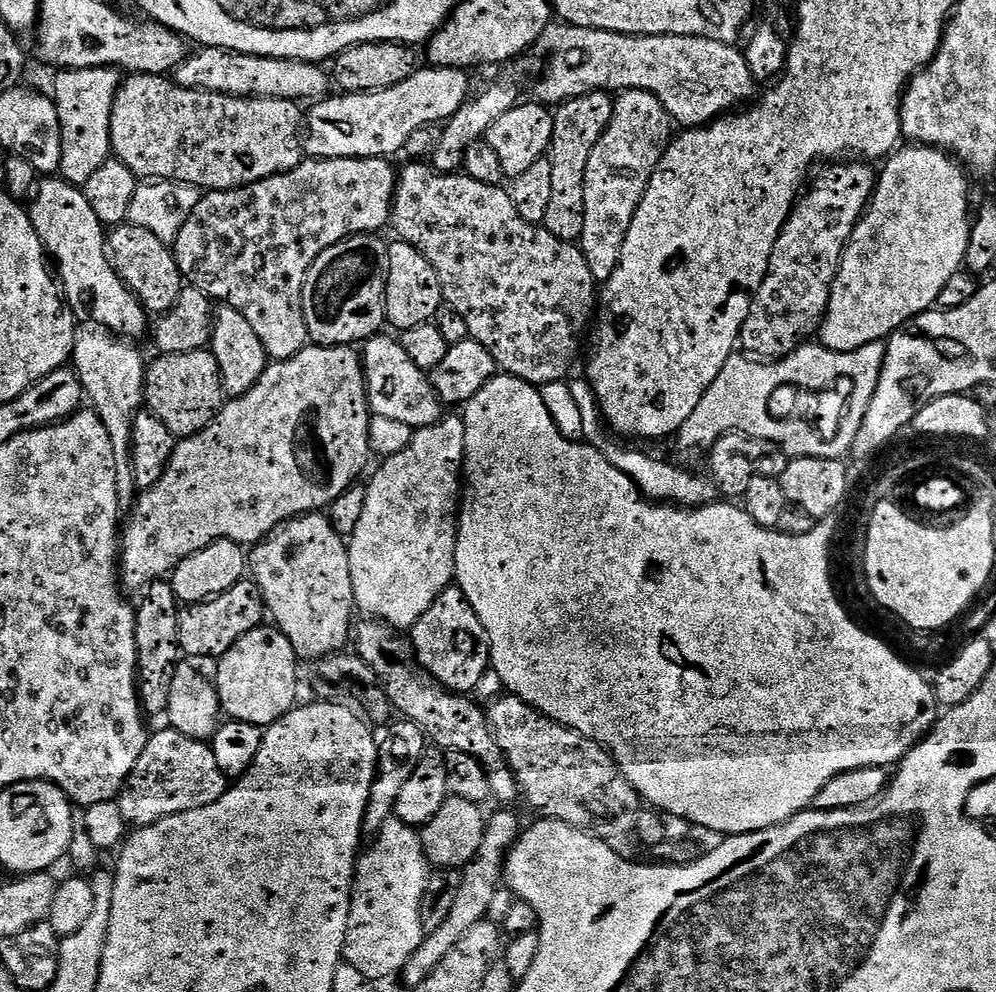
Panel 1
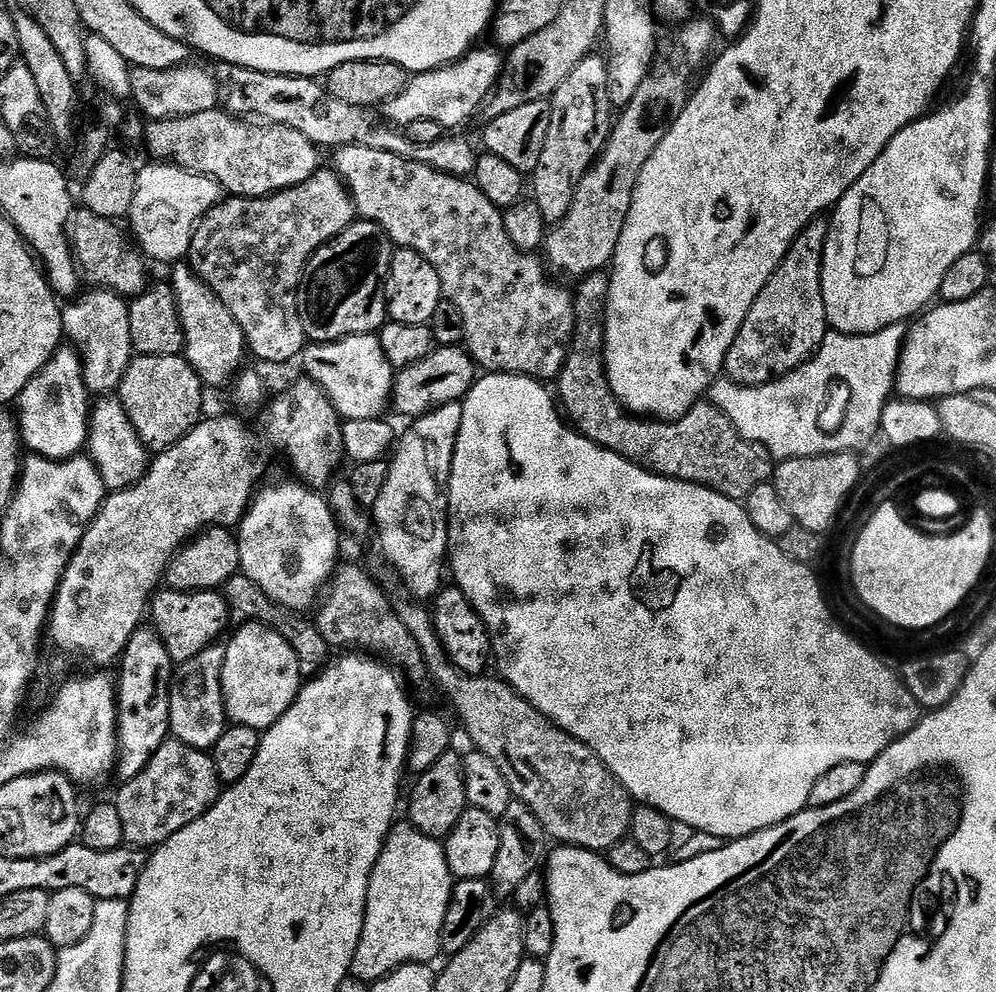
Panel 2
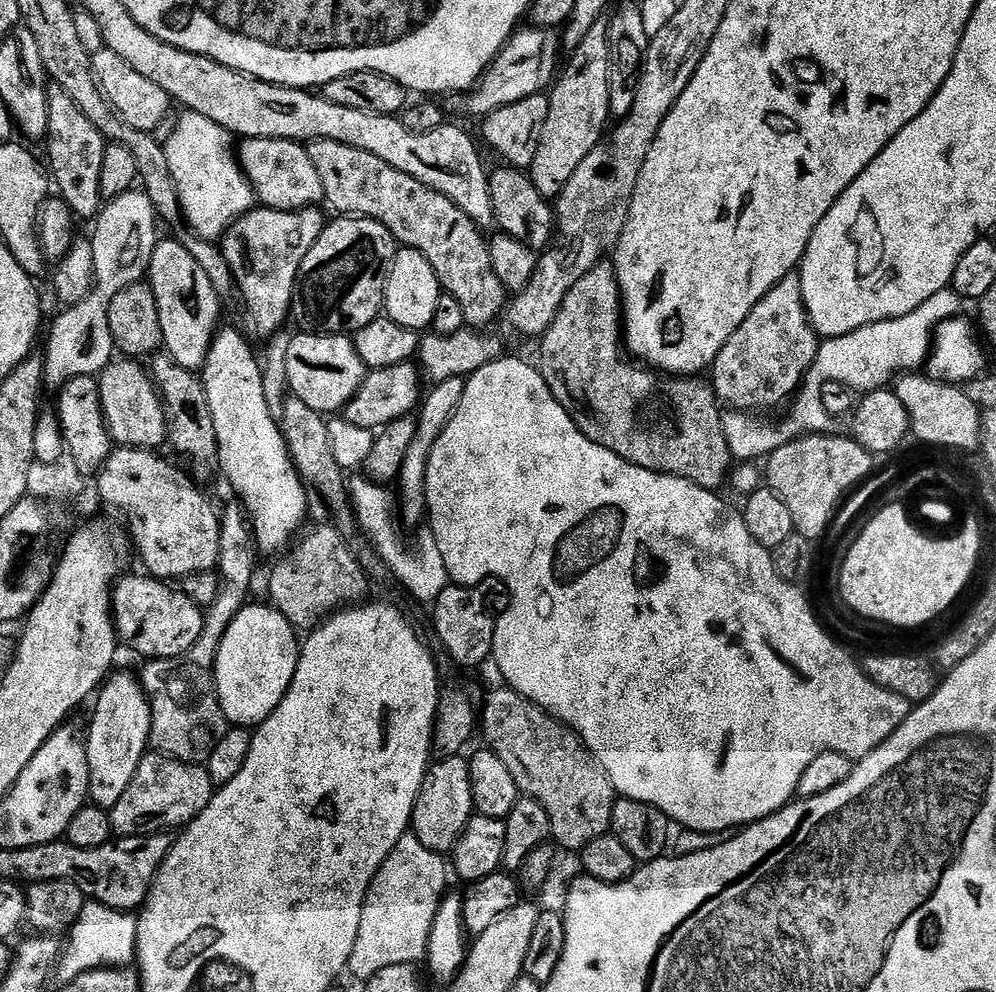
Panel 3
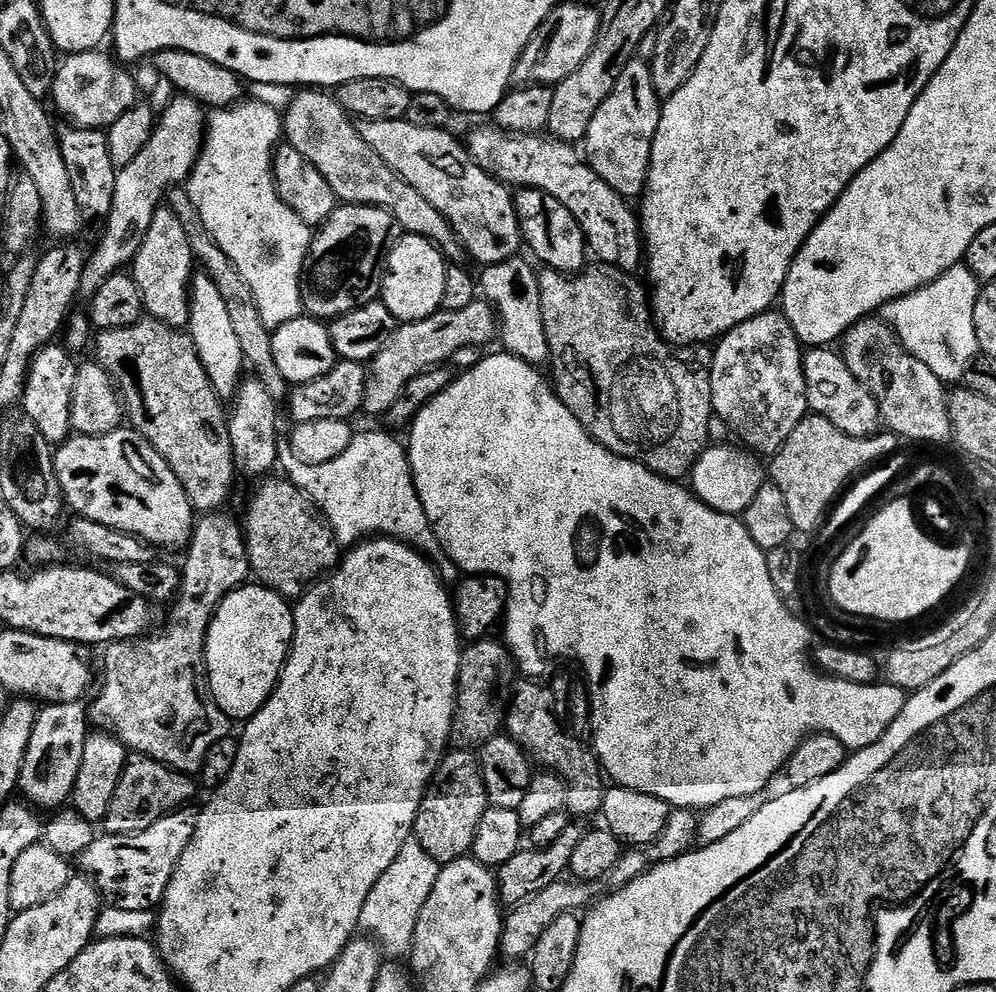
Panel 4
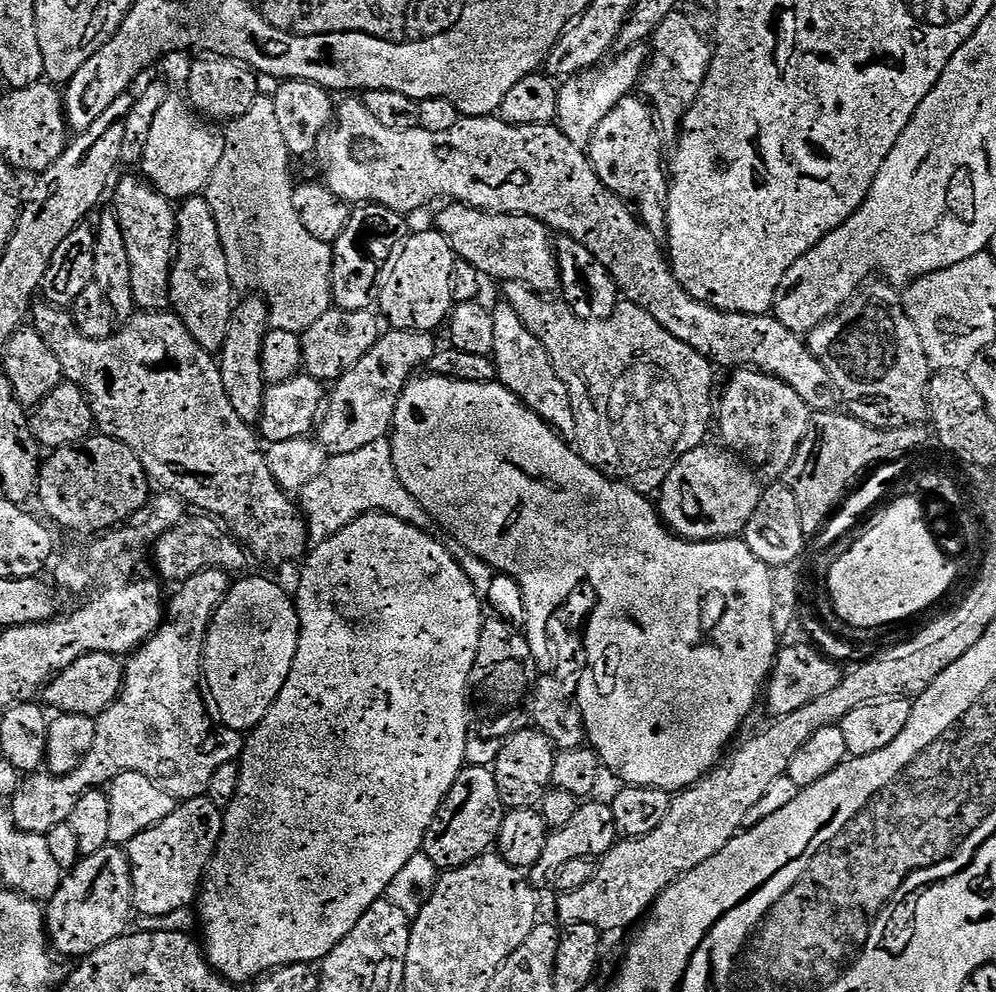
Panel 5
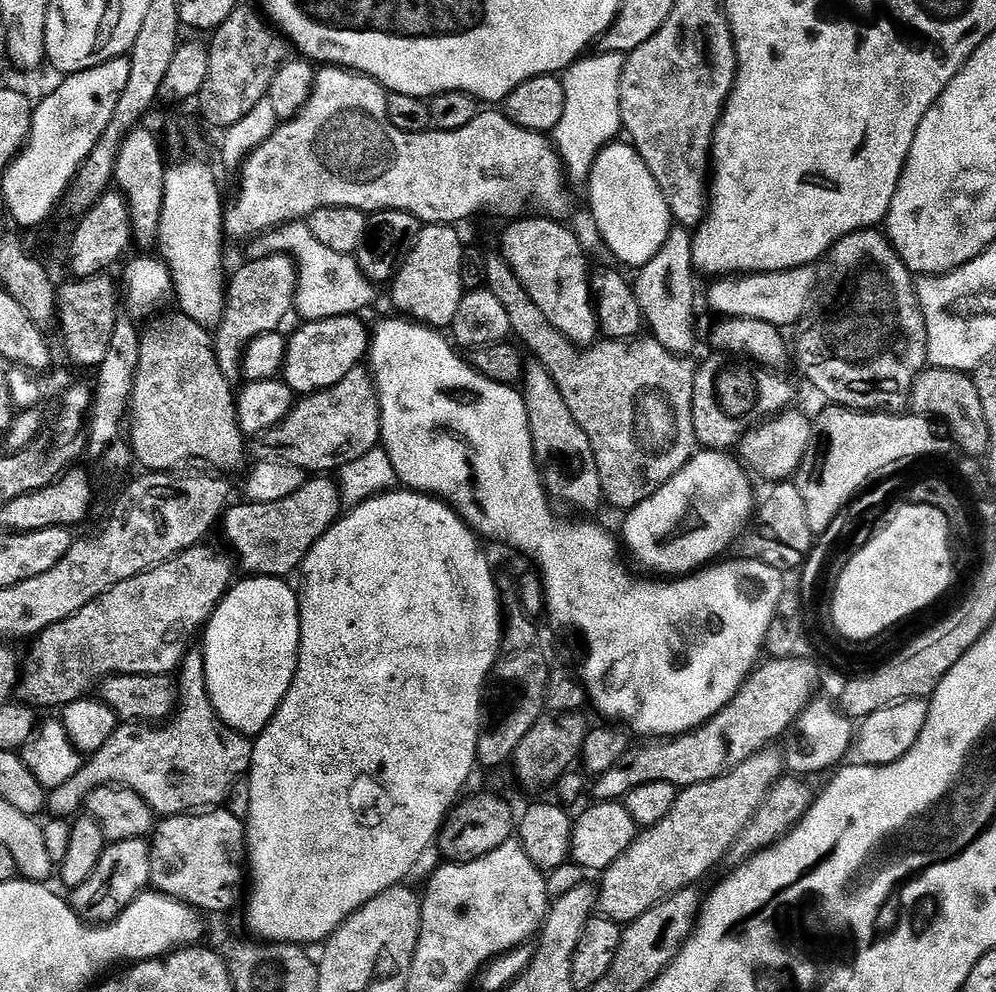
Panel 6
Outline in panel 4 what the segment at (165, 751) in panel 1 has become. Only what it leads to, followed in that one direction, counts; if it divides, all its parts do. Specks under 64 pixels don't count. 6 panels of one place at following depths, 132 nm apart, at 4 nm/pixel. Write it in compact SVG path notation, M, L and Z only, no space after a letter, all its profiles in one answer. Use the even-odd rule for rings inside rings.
M132 758L124 765L124 772L120 775L118 790L114 790L114 798L108 807L106 818L102 821L102 828L109 836L132 836L136 832L146 830L154 826L162 817L169 812L177 811L181 806L189 803L188 799L192 796L192 784L187 775L174 772L163 764L157 763L156 760L147 758Z

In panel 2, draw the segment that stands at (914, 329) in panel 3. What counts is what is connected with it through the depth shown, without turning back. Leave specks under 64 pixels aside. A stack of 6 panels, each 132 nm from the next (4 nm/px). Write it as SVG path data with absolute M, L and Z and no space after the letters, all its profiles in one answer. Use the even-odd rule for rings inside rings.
M895 324L894 326L886 326L882 330L878 330L874 334L869 336L848 336L845 332L837 332L835 330L829 331L825 336L824 341L820 343L820 347L815 356L808 361L807 364L799 364L799 366L792 372L787 372L785 376L780 376L777 380L771 380L768 384L759 384L758 386L750 386L749 384L739 384L734 380L727 378L721 378L713 382L710 389L710 402L718 410L722 410L730 418L730 422L736 429L743 434L747 440L752 440L756 444L765 444L768 448L768 452L771 454L773 461L779 462L781 460L789 460L790 458L798 458L799 456L825 456L827 452L838 452L838 446L828 446L828 444L814 444L812 440L820 440L822 434L818 434L814 422L816 418L822 418L822 414L826 412L826 408L834 408L834 406L826 406L826 402L834 402L834 400L822 400L822 398L834 398L834 388L826 388L826 386L834 386L834 382L839 382L841 378L852 378L852 368L854 368L854 378L852 380L870 380L870 414L874 414L879 420L882 418L884 408L888 405L888 401L893 399L894 389L896 386L896 374L899 370L900 355L904 349L906 337L906 328L904 324Z

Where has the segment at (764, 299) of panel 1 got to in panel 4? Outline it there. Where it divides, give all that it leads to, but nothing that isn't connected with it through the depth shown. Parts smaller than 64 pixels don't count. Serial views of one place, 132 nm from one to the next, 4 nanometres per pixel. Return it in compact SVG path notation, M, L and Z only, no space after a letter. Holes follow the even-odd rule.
M769 310L734 326L734 330L720 337L715 348L716 353L710 359L710 390L715 419L719 423L721 420L741 440L739 443L745 449L761 457L775 457L784 445L784 440L794 434L794 426L798 426L798 422L802 422L810 412L800 340L794 334L783 311Z

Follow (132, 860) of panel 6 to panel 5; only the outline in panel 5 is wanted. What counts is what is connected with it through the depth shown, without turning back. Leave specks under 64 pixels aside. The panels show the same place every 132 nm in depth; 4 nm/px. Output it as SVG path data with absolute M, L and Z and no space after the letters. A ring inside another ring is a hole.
M109 846L98 850L98 854L90 854L77 860L76 867L63 877L57 892L46 904L46 932L50 937L51 947L57 953L60 951L64 956L83 958L106 946L106 942L114 942L114 938L125 935L129 931L128 919L131 916L134 916L132 866L123 847Z

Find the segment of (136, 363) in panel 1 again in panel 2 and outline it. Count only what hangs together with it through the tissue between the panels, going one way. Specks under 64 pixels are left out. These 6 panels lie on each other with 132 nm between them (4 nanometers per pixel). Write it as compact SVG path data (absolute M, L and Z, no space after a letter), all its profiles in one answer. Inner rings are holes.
M93 287L93 292L81 291L62 308L64 335L80 354L84 368L84 385L92 394L112 394L117 391L134 355L130 338L129 301L107 288Z

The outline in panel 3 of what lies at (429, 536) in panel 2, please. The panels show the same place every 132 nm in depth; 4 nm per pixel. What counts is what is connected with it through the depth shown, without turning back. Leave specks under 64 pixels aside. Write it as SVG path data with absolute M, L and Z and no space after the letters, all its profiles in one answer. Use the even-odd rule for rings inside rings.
M463 376L446 378L435 385L436 389L434 389L429 396L427 393L427 395L423 397L422 407L419 409L418 419L416 421L414 442L410 445L410 450L406 453L406 462L402 462L402 470L398 477L398 483L400 483L400 492L398 488L398 500L402 505L402 520L405 525L416 524L420 519L422 521L425 519L426 497L424 494L424 483L426 482L428 459L432 453L434 442L438 442L442 430L450 422L450 418L462 398L465 383L466 380Z

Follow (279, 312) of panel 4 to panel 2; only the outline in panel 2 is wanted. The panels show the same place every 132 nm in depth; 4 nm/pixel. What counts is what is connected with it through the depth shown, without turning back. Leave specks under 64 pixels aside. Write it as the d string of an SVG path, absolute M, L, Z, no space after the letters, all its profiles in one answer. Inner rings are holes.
M148 162L136 173L134 202L128 212L127 223L132 223L131 235L149 261L174 266L183 261L192 245L196 226L214 205L222 199L217 180L191 172L171 162Z

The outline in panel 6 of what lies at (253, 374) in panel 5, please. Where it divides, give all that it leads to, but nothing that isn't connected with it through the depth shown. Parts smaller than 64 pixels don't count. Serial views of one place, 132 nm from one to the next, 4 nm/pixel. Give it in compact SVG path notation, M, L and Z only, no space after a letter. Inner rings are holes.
M277 254L275 256L257 256L249 259L249 264L244 264L236 273L231 273L226 284L226 295L224 298L224 317L221 318L218 327L214 332L214 347L218 366L222 374L229 382L239 381L242 376L244 365L244 352L258 338L267 332L275 332L281 326L280 323L287 318L288 312L293 311L296 302L296 262L287 254Z

